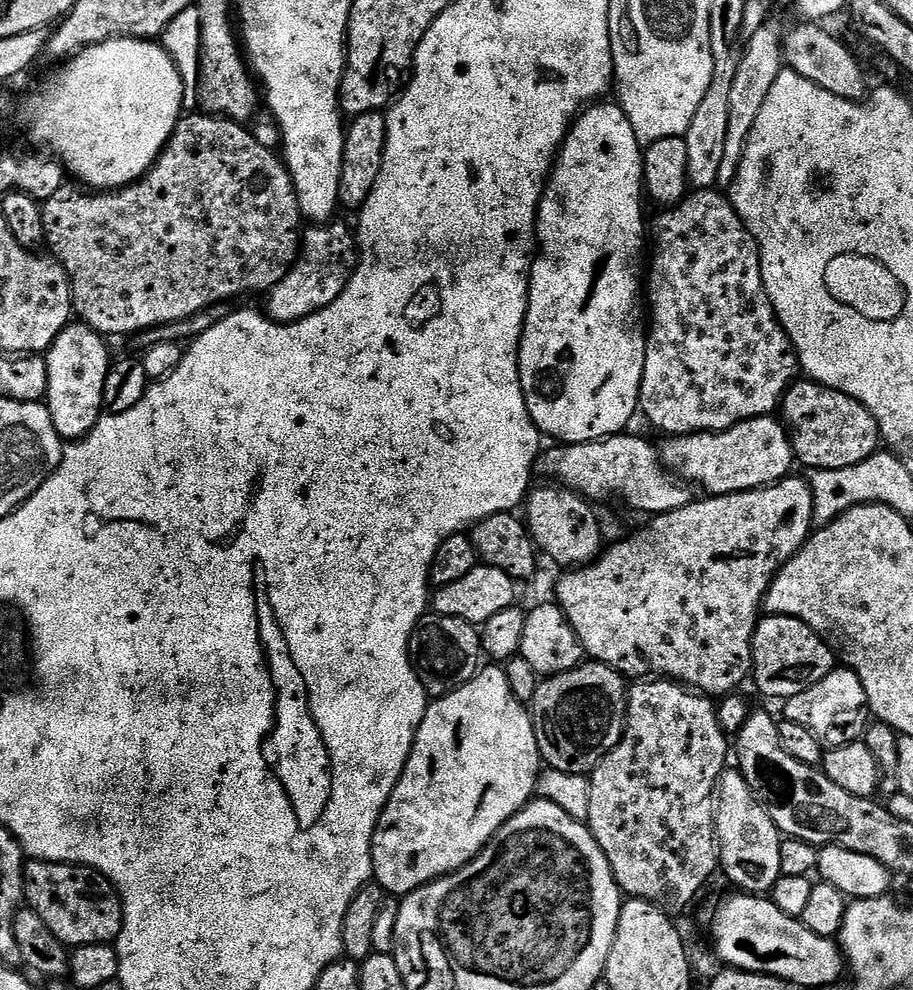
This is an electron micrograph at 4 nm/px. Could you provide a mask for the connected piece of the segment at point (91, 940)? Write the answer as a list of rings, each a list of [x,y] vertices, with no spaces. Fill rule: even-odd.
[[[29,859],[24,865],[23,899],[27,907],[33,908],[38,918],[50,926],[50,931],[69,946],[112,944],[126,928],[124,905],[120,902],[115,886],[103,874],[82,864],[52,864],[49,860]]]

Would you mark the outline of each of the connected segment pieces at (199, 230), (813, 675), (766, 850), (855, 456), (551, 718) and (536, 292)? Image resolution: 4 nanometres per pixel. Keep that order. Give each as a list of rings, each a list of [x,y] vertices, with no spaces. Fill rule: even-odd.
[[[216,114],[199,115],[181,115],[176,129],[172,131],[172,136],[168,140],[168,145],[160,151],[160,156],[152,169],[140,180],[135,180],[133,184],[127,184],[125,188],[119,190],[93,194],[91,191],[81,190],[75,183],[68,182],[51,198],[43,200],[40,205],[44,244],[52,259],[64,268],[64,273],[68,276],[72,287],[72,307],[75,315],[105,338],[128,336],[131,332],[139,334],[150,328],[159,328],[162,324],[176,324],[179,320],[188,320],[194,314],[204,312],[215,304],[232,302],[235,296],[244,296],[247,292],[267,294],[282,282],[282,278],[286,278],[286,274],[300,254],[302,217],[296,191],[283,159],[277,153],[275,156],[254,133],[247,132],[244,129],[247,127],[243,123],[221,118]]]
[[[765,615],[756,621],[752,635],[752,676],[764,696],[777,696],[780,702],[810,690],[837,667],[836,655],[810,626],[798,618]]]
[[[738,770],[725,771],[718,785],[716,801],[716,846],[718,868],[728,875],[732,884],[737,884],[744,894],[771,893],[782,870],[782,846],[780,828],[770,818],[768,809],[750,790],[746,778]]]
[[[800,378],[784,394],[782,401],[783,423],[792,441],[792,454],[808,470],[842,470],[846,466],[858,466],[881,447],[882,437],[878,422],[854,398],[833,388],[827,388],[815,380]]]
[[[584,662],[568,672],[541,679],[530,705],[541,761],[566,774],[591,773],[599,766],[600,759],[614,750],[624,737],[628,690],[629,685],[621,673],[595,662]]]
[[[596,102],[591,106],[585,107],[580,115],[576,117],[576,121],[572,124],[568,135],[564,137],[563,144],[560,145],[559,152],[556,153],[556,162],[552,165],[552,171],[548,174],[548,183],[544,186],[544,197],[540,200],[540,209],[536,215],[536,254],[532,262],[532,277],[530,278],[530,286],[528,287],[528,309],[526,310],[526,318],[524,319],[524,333],[520,339],[520,381],[522,382],[522,390],[526,398],[526,406],[530,418],[540,429],[545,437],[553,436],[553,441],[560,444],[581,444],[582,442],[590,442],[591,440],[605,440],[607,436],[614,436],[625,431],[624,428],[632,420],[632,415],[637,415],[638,405],[640,402],[640,387],[642,386],[642,370],[646,362],[646,346],[648,345],[648,337],[646,335],[646,308],[642,303],[642,268],[640,272],[640,251],[643,250],[644,244],[646,248],[646,216],[644,220],[644,204],[646,193],[644,191],[644,154],[642,145],[638,142],[638,138],[634,134],[634,126],[630,126],[630,118],[626,118],[626,114],[621,110],[619,103],[604,104],[608,102]]]

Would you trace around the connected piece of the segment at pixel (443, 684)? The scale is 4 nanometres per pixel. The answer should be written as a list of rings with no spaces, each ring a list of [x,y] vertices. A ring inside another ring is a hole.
[[[425,614],[412,631],[408,657],[412,659],[412,668],[429,697],[439,698],[450,694],[470,682],[470,678],[481,667],[482,649],[477,625],[468,624],[462,618]]]

